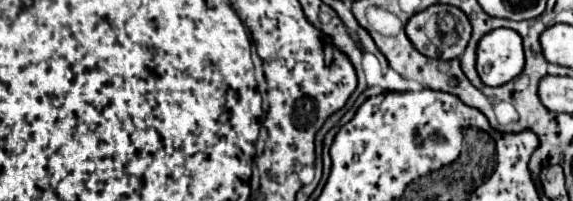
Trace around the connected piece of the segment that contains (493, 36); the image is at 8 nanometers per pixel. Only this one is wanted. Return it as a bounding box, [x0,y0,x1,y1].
[477,29,523,87]

